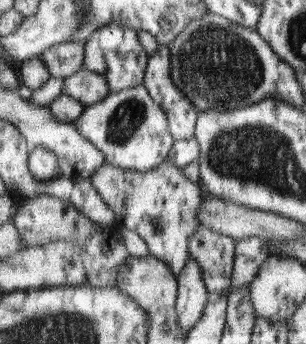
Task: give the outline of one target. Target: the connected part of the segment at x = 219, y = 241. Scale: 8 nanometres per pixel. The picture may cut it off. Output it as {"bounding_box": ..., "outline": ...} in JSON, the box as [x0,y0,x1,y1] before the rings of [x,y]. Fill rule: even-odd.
{"bounding_box":[189,225,236,296],"outline":[[[199,225],[189,237],[189,257],[193,258],[203,274],[208,292],[214,296],[231,286],[236,240],[231,236]]]}

